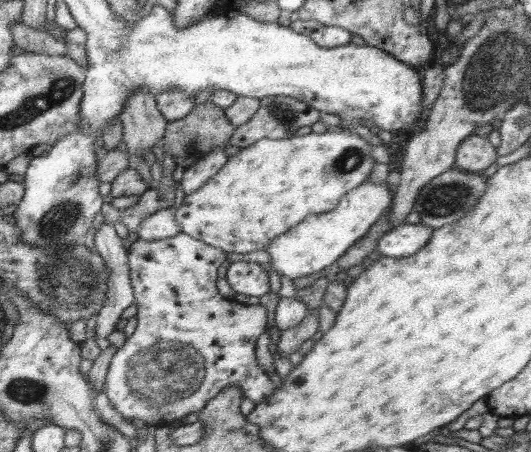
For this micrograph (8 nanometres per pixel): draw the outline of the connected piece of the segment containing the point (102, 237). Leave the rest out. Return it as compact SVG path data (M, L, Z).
M102 223L95 233L94 245L94 249L103 257L105 265L109 269L109 281L107 282L109 293L105 296L103 308L97 312L97 327L95 327L97 337L106 339L109 334L115 331L116 323L121 318L125 308L135 303L135 297L130 277L128 253L122 244L122 239L117 236L116 229L107 223Z

